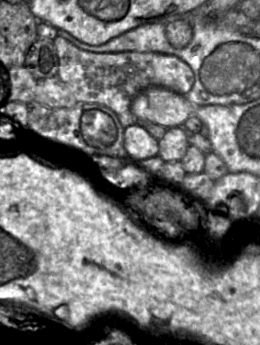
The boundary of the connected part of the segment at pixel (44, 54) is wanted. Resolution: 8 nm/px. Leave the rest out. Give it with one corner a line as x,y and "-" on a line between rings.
38,38
29,48
24,66
37,80
57,76
58,56
53,40

